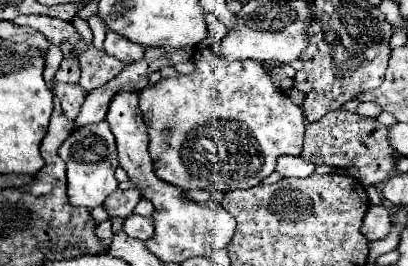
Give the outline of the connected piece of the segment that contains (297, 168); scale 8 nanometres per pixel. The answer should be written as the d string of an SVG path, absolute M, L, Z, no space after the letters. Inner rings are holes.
M280 157L276 165L276 171L282 177L308 177L314 173L314 169L316 165L304 161L302 157Z

